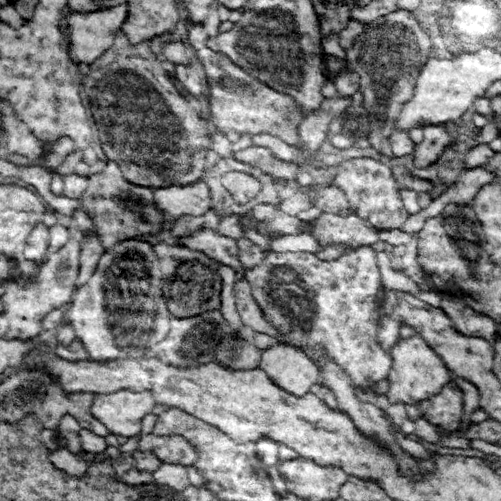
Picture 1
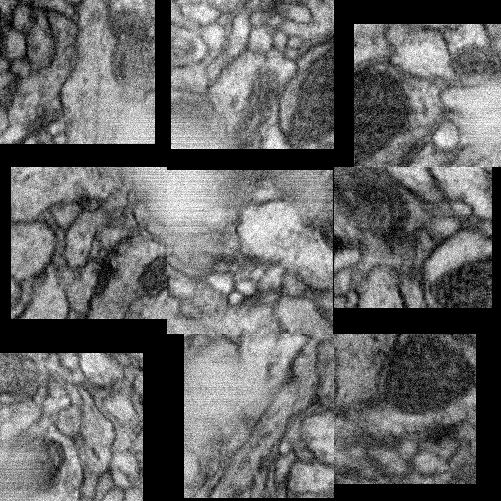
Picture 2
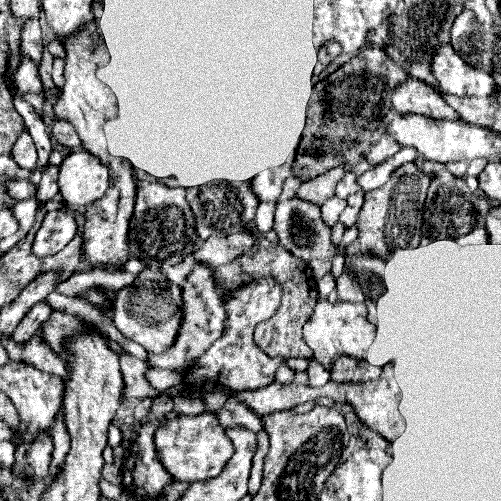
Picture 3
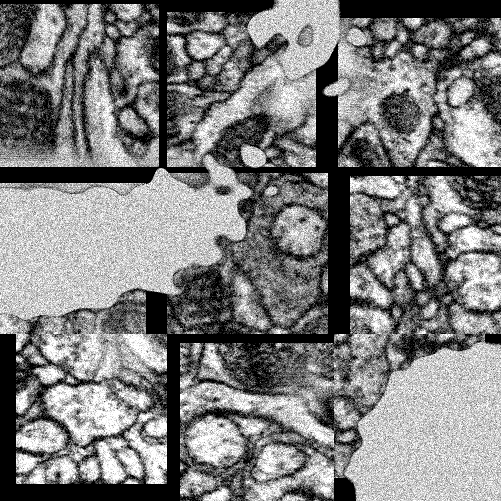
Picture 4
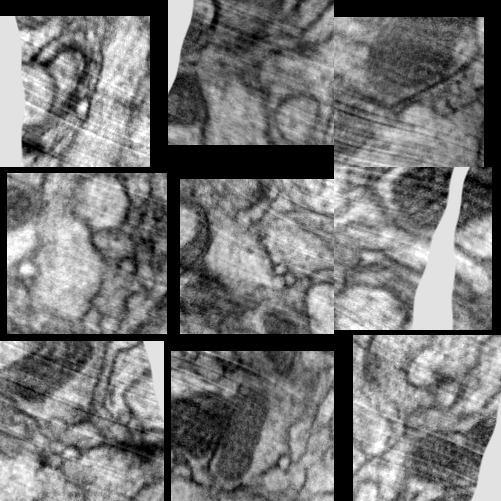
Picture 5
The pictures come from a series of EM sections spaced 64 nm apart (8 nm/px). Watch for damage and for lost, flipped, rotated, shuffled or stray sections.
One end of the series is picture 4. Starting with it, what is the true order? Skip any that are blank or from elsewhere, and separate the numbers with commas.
4, 3, 5, 1, 2

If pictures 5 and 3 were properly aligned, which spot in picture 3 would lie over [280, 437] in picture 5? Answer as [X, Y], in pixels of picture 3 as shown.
[365, 224]

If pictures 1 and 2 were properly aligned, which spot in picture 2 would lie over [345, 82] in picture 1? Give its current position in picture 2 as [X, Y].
[432, 456]

